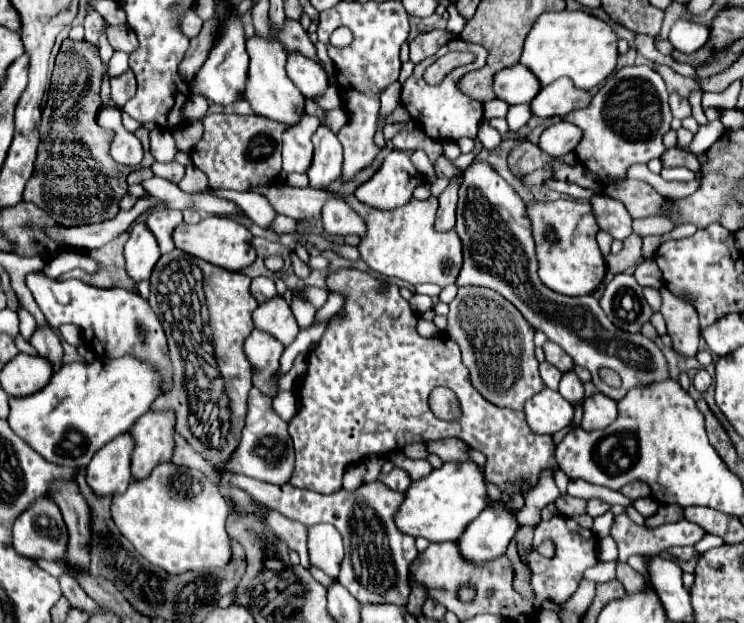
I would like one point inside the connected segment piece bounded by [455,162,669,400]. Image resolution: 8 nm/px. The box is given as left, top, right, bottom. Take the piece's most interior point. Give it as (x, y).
(498, 250)

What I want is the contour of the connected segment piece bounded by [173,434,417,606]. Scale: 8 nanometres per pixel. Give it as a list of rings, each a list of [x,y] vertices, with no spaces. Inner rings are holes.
[[[175,434],[175,456],[173,462],[179,466],[197,468],[203,474],[211,476],[215,474],[221,482],[227,482],[231,486],[237,486],[245,492],[249,492],[255,500],[269,506],[271,510],[283,514],[285,518],[299,520],[305,526],[313,526],[317,522],[329,522],[333,524],[345,542],[345,560],[341,564],[339,584],[343,584],[351,596],[355,596],[361,604],[397,604],[405,606],[409,598],[409,566],[417,558],[415,538],[399,532],[395,526],[395,514],[405,498],[401,492],[391,492],[383,488],[377,480],[371,484],[363,484],[357,490],[339,490],[333,494],[319,494],[309,490],[299,490],[295,486],[275,486],[267,482],[253,480],[243,474],[223,476],[221,472],[215,472],[207,460],[199,458],[193,448],[187,446],[187,442]]]

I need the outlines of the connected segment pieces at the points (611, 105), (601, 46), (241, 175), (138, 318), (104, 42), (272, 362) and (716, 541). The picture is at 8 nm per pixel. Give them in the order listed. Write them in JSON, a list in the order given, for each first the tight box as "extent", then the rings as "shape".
[{"extent":[565,66,671,184],"shape":[[[627,66],[617,72],[613,72],[595,94],[595,100],[591,102],[591,108],[571,112],[571,116],[565,116],[567,122],[577,124],[583,130],[583,138],[575,148],[575,154],[579,162],[593,172],[601,184],[619,184],[627,178],[627,168],[633,164],[647,164],[651,158],[659,158],[667,148],[663,144],[663,136],[671,130],[671,108],[667,102],[669,94],[665,88],[663,78],[651,68],[651,66]]]},{"extent":[521,10,619,88],"shape":[[[563,10],[563,12],[545,12],[537,18],[535,26],[527,34],[521,64],[531,68],[539,78],[541,86],[555,82],[557,78],[571,78],[577,88],[595,88],[599,86],[617,66],[617,42],[619,36],[605,20],[583,12],[583,10]]]},{"extent":[191,114,287,192],"shape":[[[207,114],[203,118],[203,138],[191,150],[191,160],[207,174],[211,188],[247,192],[253,190],[255,184],[273,184],[275,176],[281,172],[279,140],[287,128],[287,124],[263,116]]]},{"extent":[25,270,171,390],"shape":[[[43,270],[29,272],[25,276],[25,284],[31,290],[35,302],[39,304],[51,328],[59,328],[61,324],[79,326],[83,330],[85,344],[91,346],[97,352],[97,356],[119,358],[123,354],[133,354],[143,360],[151,360],[153,364],[159,364],[159,368],[163,368],[165,378],[163,390],[169,388],[171,360],[167,360],[165,332],[155,312],[151,312],[151,306],[145,300],[141,300],[135,292],[123,288],[95,288],[79,280],[59,282],[45,276]]]},{"extent":[98,24,114,64],"shape":[[[106,24],[105,28],[101,32],[101,36],[99,38],[100,47],[98,49],[99,55],[105,64],[108,64],[109,60],[111,59],[112,55],[114,54],[113,48],[111,48],[108,40],[107,40],[107,30],[108,25]]]},{"extent":[245,330,283,398],"shape":[[[253,330],[245,340],[245,356],[253,370],[253,386],[269,398],[275,398],[279,392],[277,372],[281,354],[283,346],[277,340],[271,340],[271,336],[263,336],[263,332]]]},{"extent":[695,534,725,554],"shape":[[[707,534],[695,548],[699,548],[699,554],[703,554],[703,552],[707,552],[709,548],[713,548],[713,546],[721,546],[721,544],[725,544],[723,542],[723,538],[721,536],[715,536],[715,534]]]}]

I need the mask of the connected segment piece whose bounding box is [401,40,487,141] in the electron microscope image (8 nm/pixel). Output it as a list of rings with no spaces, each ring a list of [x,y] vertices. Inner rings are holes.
[[[451,40],[449,44],[445,44],[435,56],[423,60],[419,64],[415,65],[413,74],[407,78],[407,82],[403,84],[403,92],[401,92],[401,104],[407,108],[407,112],[411,114],[411,118],[419,124],[419,128],[427,134],[427,136],[441,141],[447,141],[447,139],[456,141],[457,139],[467,137],[477,137],[477,128],[483,120],[483,104],[479,100],[473,100],[469,96],[463,94],[459,90],[459,80],[473,72],[473,70],[479,70],[485,66],[485,60],[487,60],[487,50],[479,44],[471,44],[471,42],[463,42],[463,40]],[[453,50],[459,50],[459,52],[473,52],[477,56],[477,60],[473,64],[467,64],[467,66],[459,66],[455,70],[451,70],[441,84],[437,86],[431,86],[423,77],[425,68],[431,66],[437,58],[441,58],[443,54],[447,52],[453,52]]]

